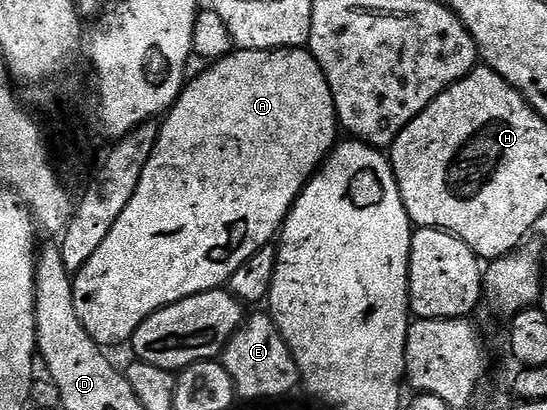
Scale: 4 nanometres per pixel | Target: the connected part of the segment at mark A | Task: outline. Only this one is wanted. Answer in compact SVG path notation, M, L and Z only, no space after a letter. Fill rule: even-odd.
M296 47L295 49L279 49L278 51L238 51L236 49L224 55L219 60L210 62L206 71L201 71L197 76L190 78L185 86L181 89L180 97L174 101L173 108L160 120L160 131L158 139L155 141L154 151L147 161L147 165L143 168L142 177L139 179L138 188L135 189L135 195L128 202L126 209L120 213L119 219L115 221L111 231L104 238L103 243L99 245L99 249L91 254L91 259L87 261L81 269L73 275L73 292L75 293L75 313L79 313L79 321L83 321L83 329L87 329L87 333L99 344L102 348L110 349L116 343L128 344L132 340L133 334L139 329L139 325L143 325L143 321L147 321L149 315L154 315L159 309L163 309L167 305L175 305L175 301L183 301L192 295L199 293L207 293L224 288L228 284L229 278L235 273L235 269L239 269L239 265L243 265L243 261L247 261L247 257L251 257L251 253L259 253L259 249L270 246L278 238L281 224L289 215L290 209L293 207L293 202L299 198L301 191L305 188L305 184L317 174L317 168L324 163L325 158L329 156L335 144L338 142L339 124L337 122L337 110L335 109L335 101L331 97L331 89L327 85L327 77L323 77L323 69L319 69L319 61L315 61L315 57L309 50L304 47Z

